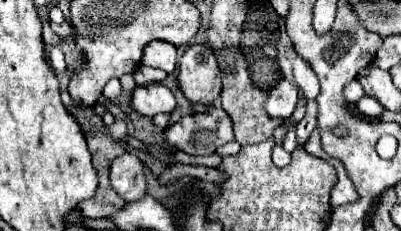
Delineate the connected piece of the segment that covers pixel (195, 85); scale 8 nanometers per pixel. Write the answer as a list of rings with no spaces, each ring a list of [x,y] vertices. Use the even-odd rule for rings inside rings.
[[[190,45],[180,59],[178,85],[190,103],[212,105],[220,91],[220,67],[210,45]]]

